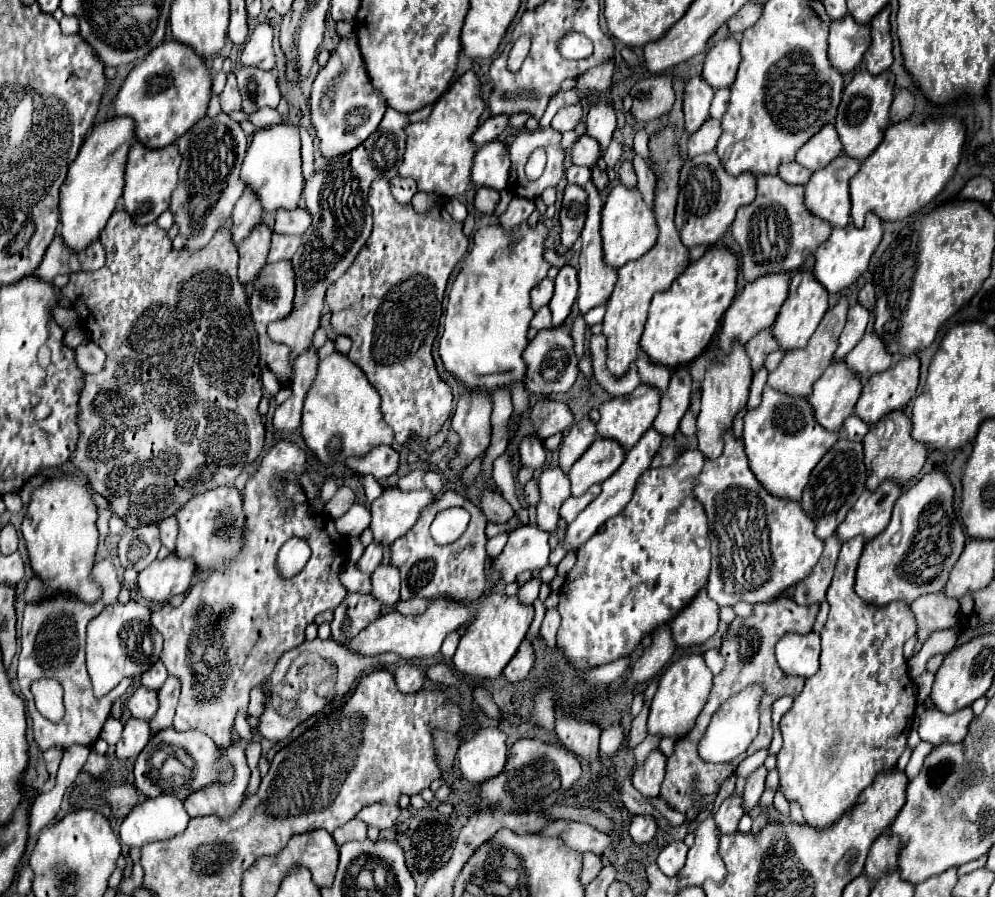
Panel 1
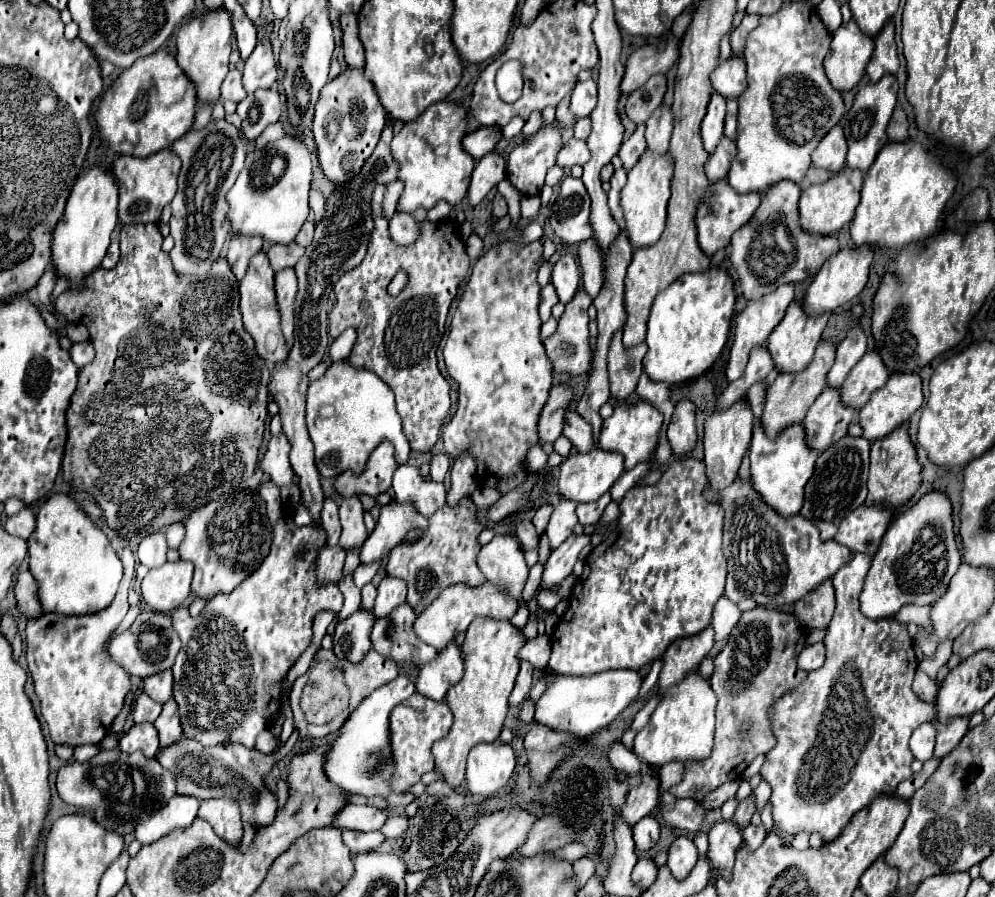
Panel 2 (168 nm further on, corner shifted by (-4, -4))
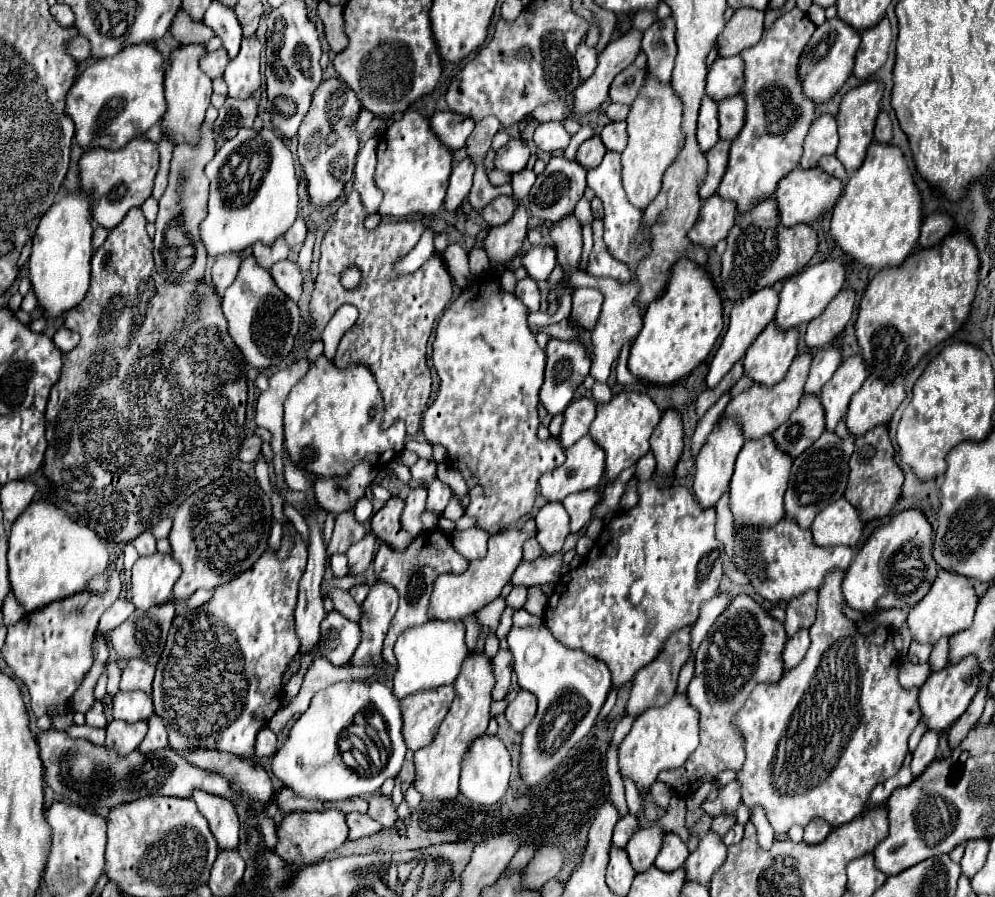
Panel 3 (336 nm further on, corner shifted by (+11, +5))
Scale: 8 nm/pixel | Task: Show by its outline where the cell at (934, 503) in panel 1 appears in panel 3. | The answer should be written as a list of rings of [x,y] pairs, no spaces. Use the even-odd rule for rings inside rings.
[[[919,508],[897,512],[889,524],[877,528],[853,558],[843,580],[843,596],[849,608],[859,612],[913,608],[931,588],[937,562],[931,556],[933,530]]]

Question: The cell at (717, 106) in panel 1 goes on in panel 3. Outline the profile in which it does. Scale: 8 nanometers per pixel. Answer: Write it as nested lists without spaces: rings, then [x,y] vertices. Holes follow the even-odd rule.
[[[741,94],[729,96],[727,100],[719,100],[719,136],[725,140],[733,140],[745,118],[745,102]]]

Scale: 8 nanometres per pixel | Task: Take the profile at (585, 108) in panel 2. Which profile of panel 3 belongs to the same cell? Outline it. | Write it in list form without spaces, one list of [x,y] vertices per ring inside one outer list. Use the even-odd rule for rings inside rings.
[[[585,42],[577,48],[577,54],[575,54],[575,60],[577,60],[577,68],[579,68],[579,76],[581,76],[581,82],[585,82],[595,66],[597,66],[597,52],[595,48],[587,48]]]

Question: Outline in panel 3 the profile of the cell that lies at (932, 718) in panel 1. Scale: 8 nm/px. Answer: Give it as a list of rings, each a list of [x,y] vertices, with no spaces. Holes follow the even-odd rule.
[[[927,730],[921,736],[921,740],[913,752],[913,762],[911,762],[911,772],[915,778],[937,758],[937,744],[939,744],[939,732]]]

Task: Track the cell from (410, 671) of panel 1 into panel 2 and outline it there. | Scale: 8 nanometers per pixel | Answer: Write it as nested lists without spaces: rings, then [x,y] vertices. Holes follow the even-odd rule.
[[[400,675],[394,681],[374,689],[368,697],[360,701],[360,705],[350,713],[350,717],[340,727],[340,733],[330,743],[330,749],[324,757],[324,773],[326,777],[338,785],[344,791],[364,795],[368,799],[382,797],[390,807],[405,808],[415,799],[415,795],[407,793],[398,795],[392,789],[392,749],[390,749],[390,729],[388,729],[388,717],[396,705],[400,705],[404,699],[408,699],[414,693],[414,683]]]

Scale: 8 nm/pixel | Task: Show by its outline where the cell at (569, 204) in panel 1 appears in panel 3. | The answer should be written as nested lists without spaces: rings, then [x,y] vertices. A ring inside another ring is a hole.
[[[551,158],[551,162],[537,176],[537,182],[533,184],[533,188],[529,192],[529,212],[531,212],[531,216],[535,216],[543,222],[549,222],[549,224],[557,224],[565,216],[571,216],[575,204],[583,198],[583,190],[587,186],[585,174],[587,174],[587,170],[577,162],[569,162],[565,158]]]

